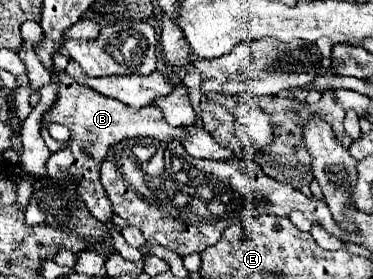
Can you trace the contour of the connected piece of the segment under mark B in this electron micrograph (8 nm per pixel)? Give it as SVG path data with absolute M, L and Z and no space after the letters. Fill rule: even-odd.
M56 72L56 82L58 82L58 96L54 100L54 104L42 114L42 126L48 126L52 122L64 124L70 130L70 144L64 146L62 150L58 150L56 154L52 154L46 162L46 172L50 178L54 180L70 180L76 184L80 198L86 202L90 214L104 222L112 234L114 240L114 250L126 258L126 260L140 260L142 252L138 248L132 248L130 244L126 244L124 236L114 230L112 224L112 204L108 200L108 194L100 182L100 164L106 158L106 152L110 146L118 144L120 140L126 138L136 138L136 136L144 136L144 138L156 138L160 142L168 142L168 140L182 140L184 136L184 128L172 128L158 106L144 106L144 108L128 108L126 104L108 98L100 92L94 92L88 86L80 86L76 80L72 80L70 76L66 76L64 72Z

